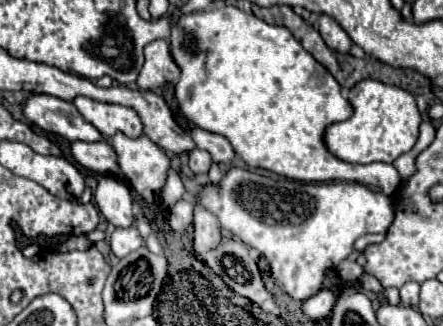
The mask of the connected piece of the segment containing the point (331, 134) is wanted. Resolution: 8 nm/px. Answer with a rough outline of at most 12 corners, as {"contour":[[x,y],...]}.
{"contour":[[355,84],[353,116],[327,126],[343,162],[395,162],[419,138],[413,94]]}

